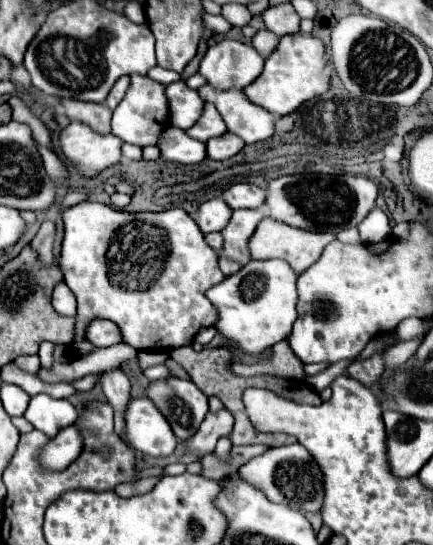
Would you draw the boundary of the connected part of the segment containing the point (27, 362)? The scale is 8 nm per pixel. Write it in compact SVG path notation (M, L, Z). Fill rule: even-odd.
M34 354L34 356L20 356L16 360L16 366L22 368L24 372L30 372L30 374L36 374L40 370L40 358Z

